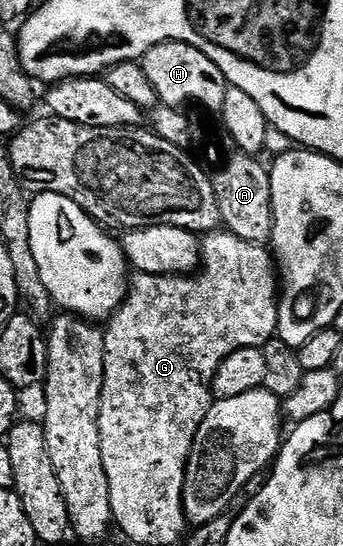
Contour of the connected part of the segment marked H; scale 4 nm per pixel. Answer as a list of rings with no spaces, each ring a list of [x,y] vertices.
[[[166,41],[157,46],[151,46],[144,53],[142,65],[150,84],[154,84],[154,92],[157,99],[163,105],[184,108],[187,102],[193,102],[204,110],[219,112],[222,108],[222,100],[226,100],[228,83],[224,81],[222,72],[210,56],[198,52],[185,42]]]

